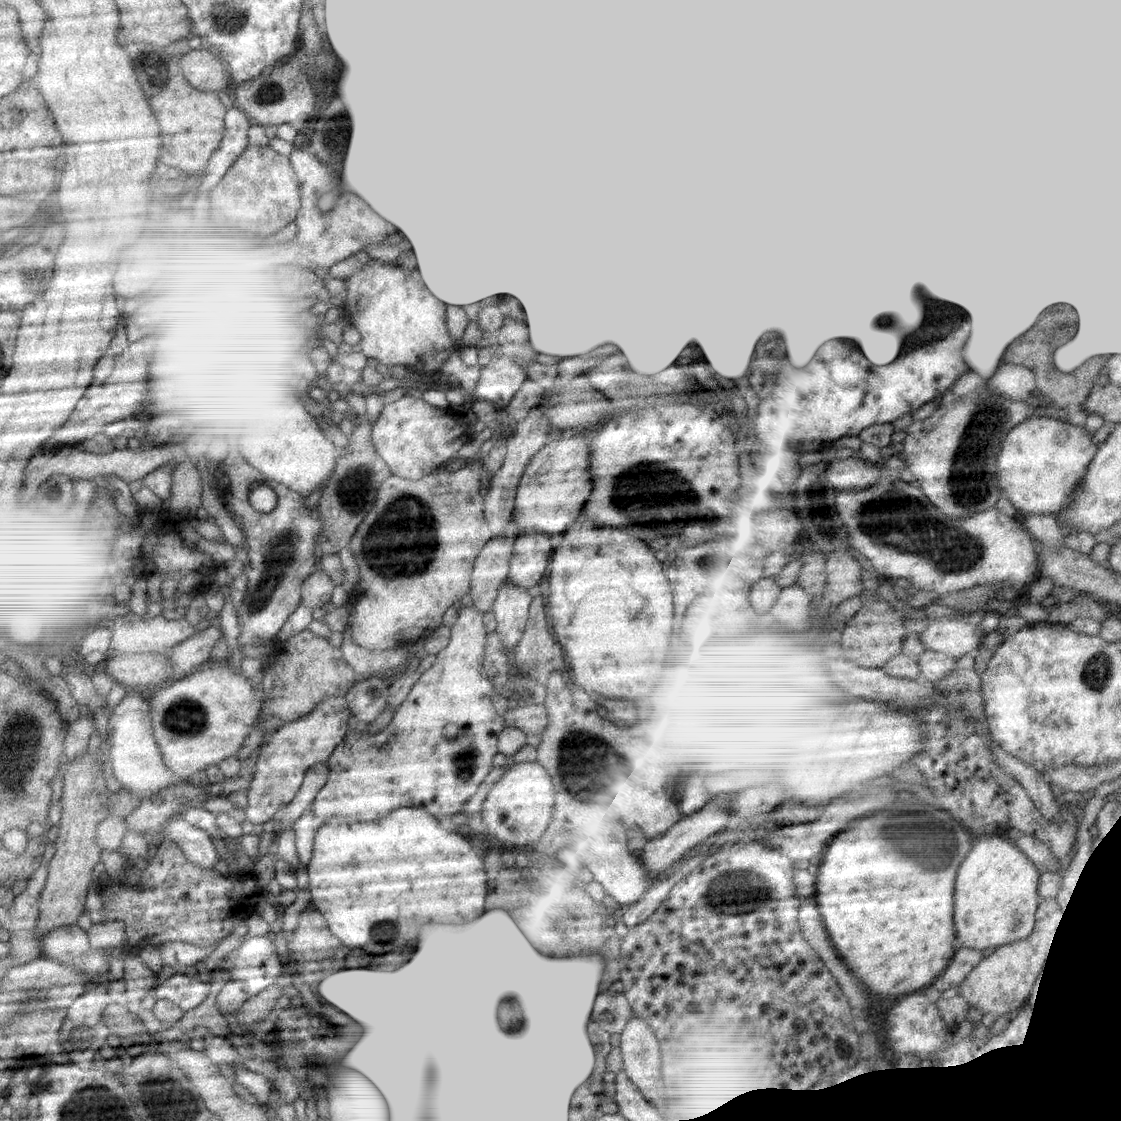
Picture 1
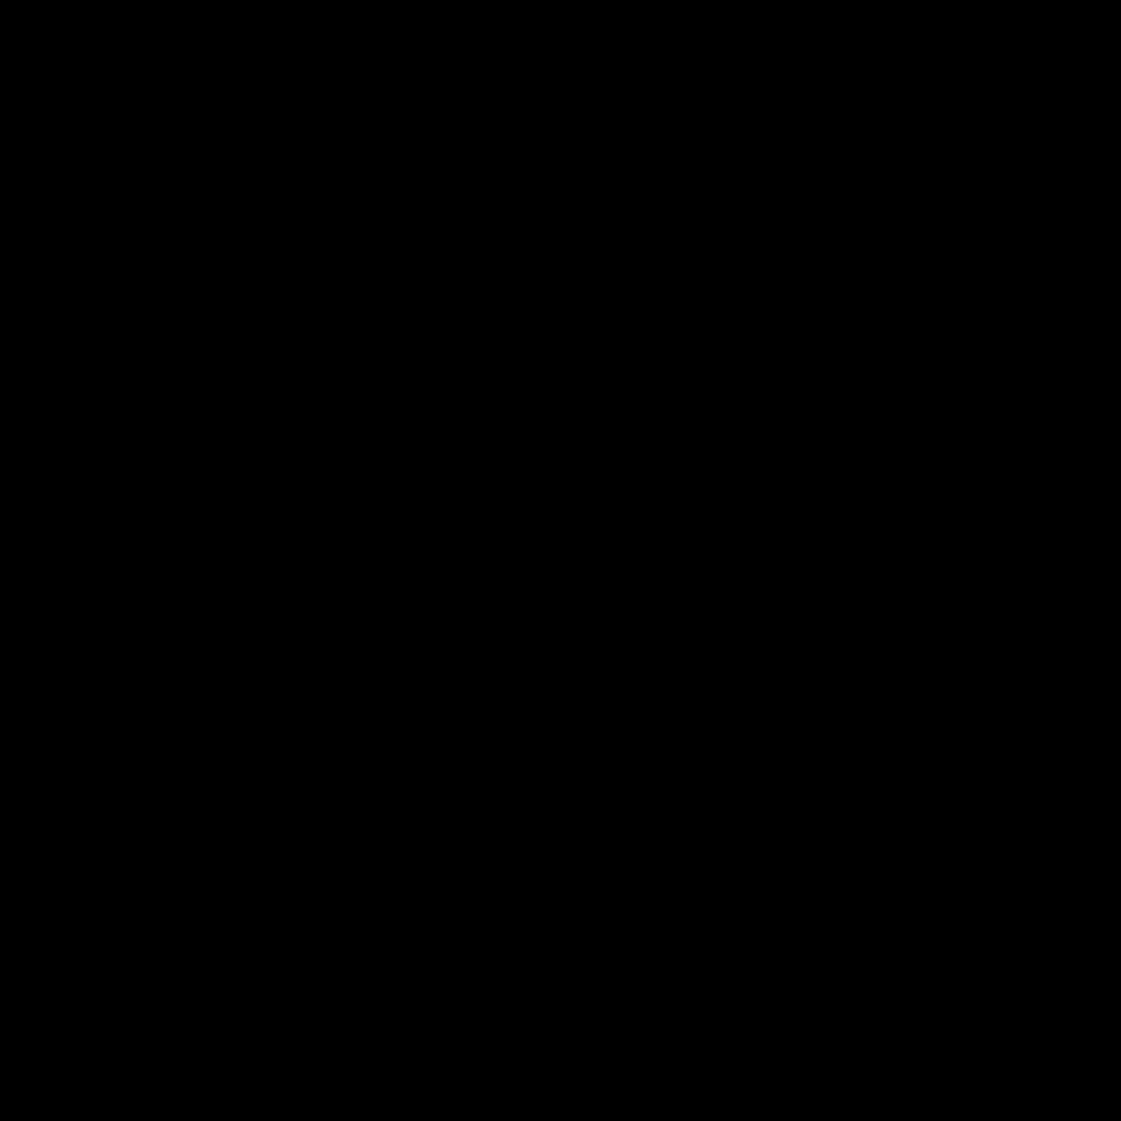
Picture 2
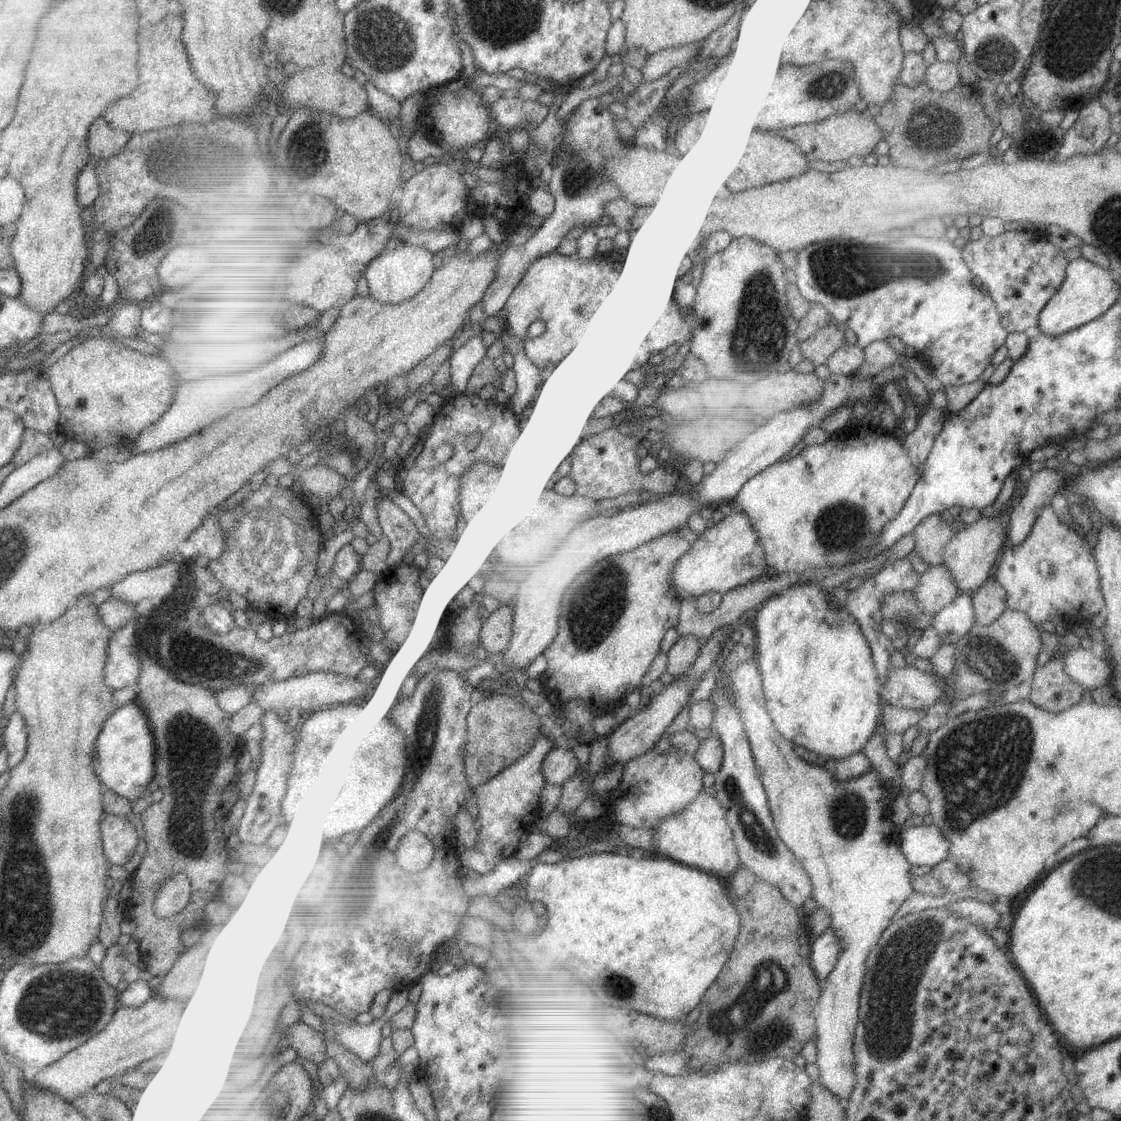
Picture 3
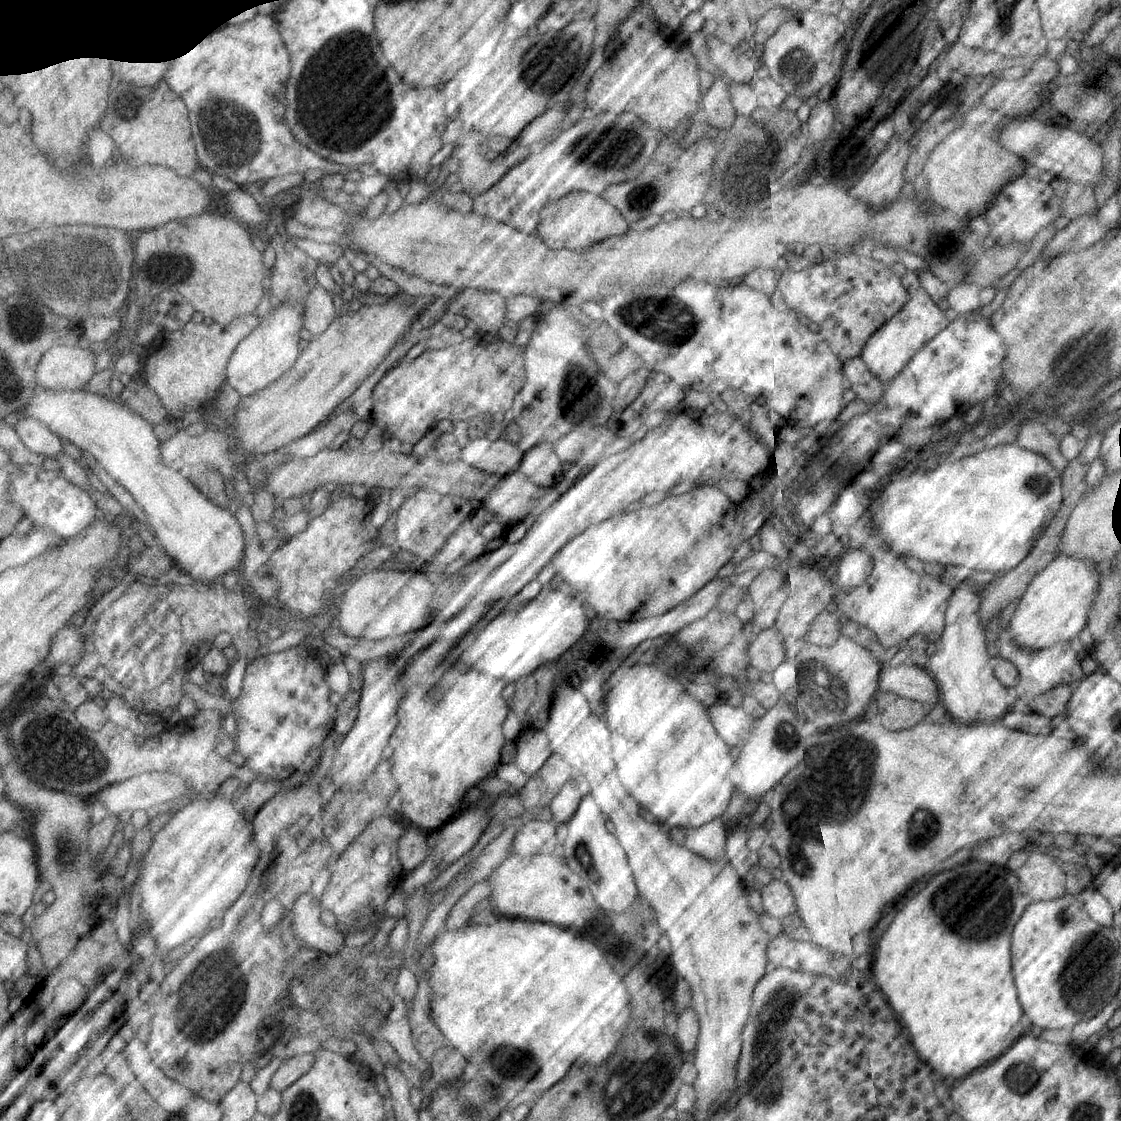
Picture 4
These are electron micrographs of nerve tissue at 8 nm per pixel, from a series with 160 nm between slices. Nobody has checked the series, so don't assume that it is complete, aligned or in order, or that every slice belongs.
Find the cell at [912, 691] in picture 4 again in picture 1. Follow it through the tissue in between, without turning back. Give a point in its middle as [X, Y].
[954, 638]

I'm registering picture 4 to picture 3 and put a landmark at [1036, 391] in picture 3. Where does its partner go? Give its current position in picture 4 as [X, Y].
[880, 417]

